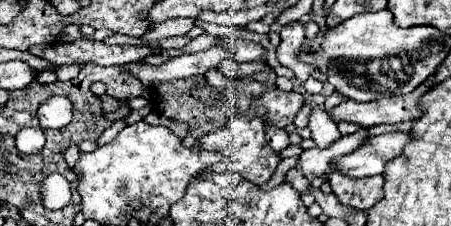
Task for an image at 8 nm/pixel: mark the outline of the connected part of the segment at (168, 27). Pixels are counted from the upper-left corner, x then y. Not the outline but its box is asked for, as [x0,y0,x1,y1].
[142,18,194,40]

